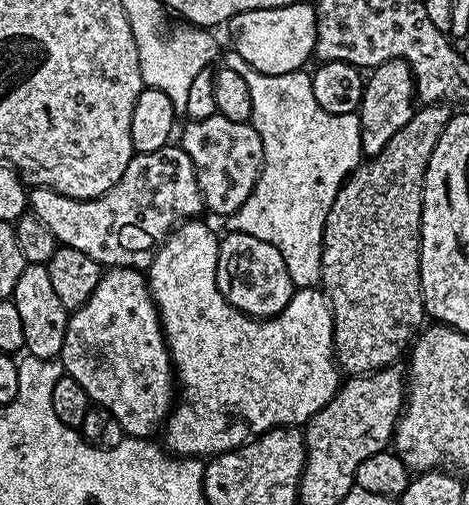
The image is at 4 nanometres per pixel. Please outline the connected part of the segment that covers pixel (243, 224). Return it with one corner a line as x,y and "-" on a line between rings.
234,49
228,50
225,66
233,69
233,73
238,73
245,85
249,85
249,97
253,97
250,124
257,129
263,146
263,172
245,205
229,217
230,230
269,241
269,245
276,247
281,257
285,257
285,269
289,269
289,277
296,288
315,287
322,280
323,233
329,209
347,176
363,159
359,116
357,113
325,113
313,94
311,75
306,70
267,76
250,67

